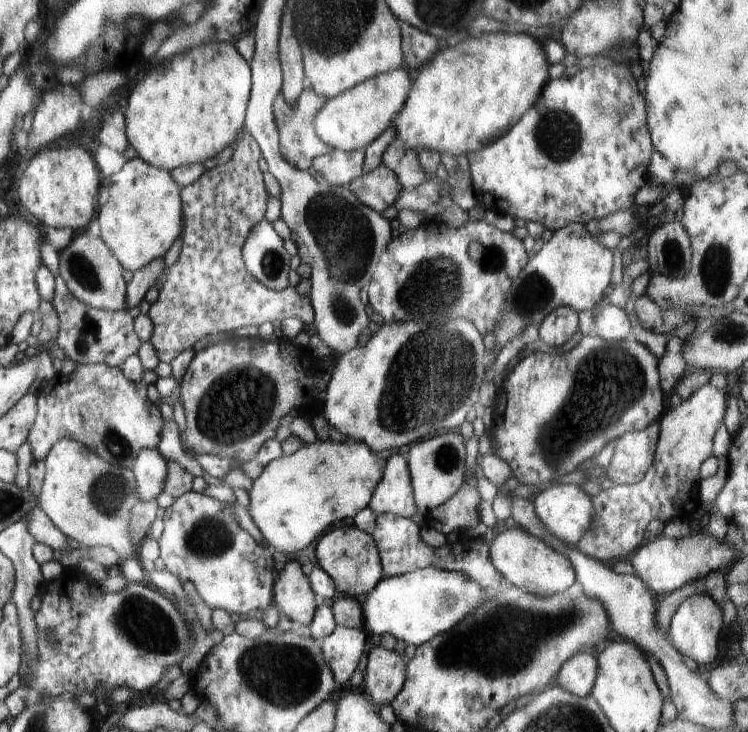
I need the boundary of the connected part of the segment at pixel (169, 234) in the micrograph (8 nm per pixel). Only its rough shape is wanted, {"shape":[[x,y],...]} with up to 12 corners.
{"shape":[[128,160],[98,206],[122,269],[164,258],[181,234],[169,171]]}

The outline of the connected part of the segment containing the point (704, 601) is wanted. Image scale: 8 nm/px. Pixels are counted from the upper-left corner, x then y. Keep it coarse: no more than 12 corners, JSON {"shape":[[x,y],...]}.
{"shape":[[694,594],[672,615],[669,640],[682,655],[713,667],[723,611]]}

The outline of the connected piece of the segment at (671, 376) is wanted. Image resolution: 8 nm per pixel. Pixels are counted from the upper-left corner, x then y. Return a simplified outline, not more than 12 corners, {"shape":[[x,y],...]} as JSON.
{"shape":[[670,336],[658,361],[663,392],[674,391],[690,369],[684,362],[685,340]]}

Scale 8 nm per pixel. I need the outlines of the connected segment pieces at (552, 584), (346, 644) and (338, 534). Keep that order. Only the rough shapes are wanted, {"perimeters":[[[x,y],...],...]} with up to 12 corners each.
{"perimeters":[[[522,528],[490,535],[505,584],[536,597],[576,582],[568,558]],[[336,625],[321,642],[338,684],[358,668],[365,629]],[[354,525],[326,531],[317,565],[339,595],[382,580],[373,536]]]}

